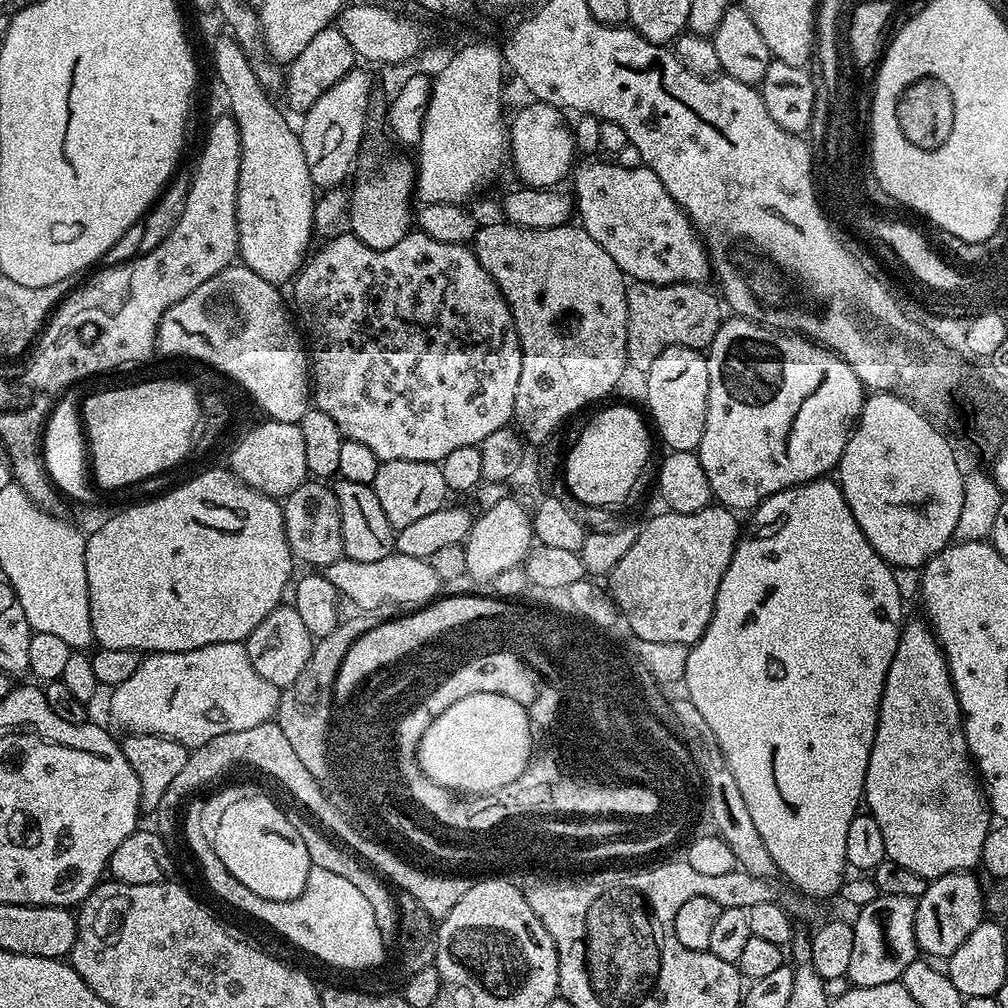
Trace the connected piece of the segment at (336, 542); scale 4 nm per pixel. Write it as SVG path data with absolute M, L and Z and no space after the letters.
M316 478L305 480L298 490L283 497L284 529L293 557L304 564L313 564L313 569L323 570L344 556L342 542L342 514L338 510L338 498L327 483Z

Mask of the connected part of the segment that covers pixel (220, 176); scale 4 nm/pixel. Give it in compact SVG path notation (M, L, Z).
M231 115L218 117L211 121L212 129L204 140L204 149L200 152L200 161L196 164L196 173L192 176L192 185L184 196L184 209L176 220L176 225L164 236L164 241L157 248L149 250L145 256L136 256L132 260L130 270L122 264L103 267L104 288L120 288L120 306L126 300L128 310L126 314L126 338L124 344L118 346L114 358L110 360L110 374L127 366L140 364L148 360L152 352L157 351L156 331L160 325L162 314L174 306L174 302L182 302L186 294L198 290L202 282L214 278L224 268L229 267L238 256L238 218L236 217L236 203L238 202L238 174L240 173L240 131Z

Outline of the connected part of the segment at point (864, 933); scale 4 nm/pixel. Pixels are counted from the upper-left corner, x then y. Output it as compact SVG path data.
M877 894L874 902L855 913L852 924L854 930L854 951L850 957L850 970L846 980L851 987L886 986L901 979L910 966L918 959L915 938L915 912L917 901L905 896L885 896Z

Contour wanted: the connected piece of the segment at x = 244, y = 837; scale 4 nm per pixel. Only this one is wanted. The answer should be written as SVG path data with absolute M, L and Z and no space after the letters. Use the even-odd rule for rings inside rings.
M267 795L264 800L244 800L236 808L228 808L224 824L220 824L220 854L222 866L246 886L267 900L289 901L304 892L308 875L313 867L301 834L291 825L290 815L280 804Z

